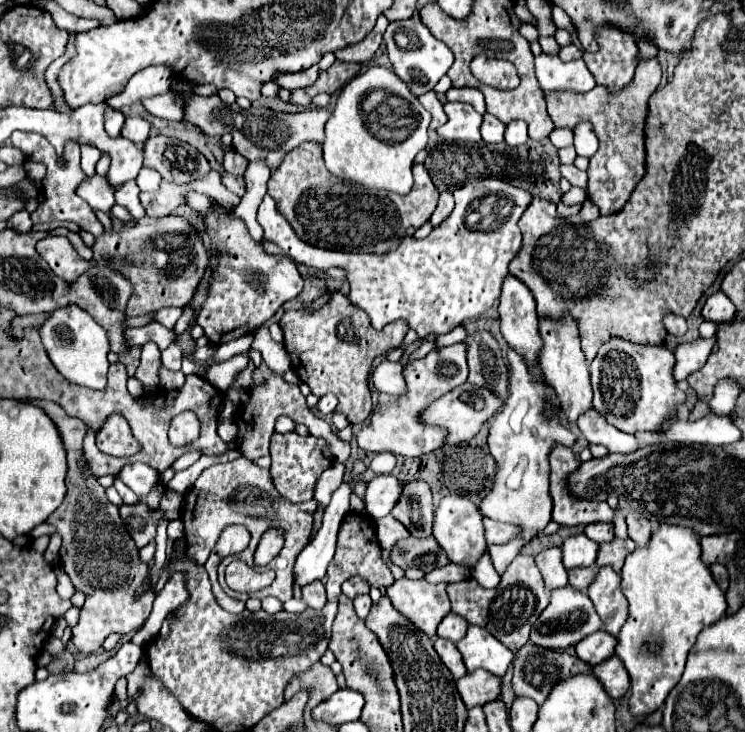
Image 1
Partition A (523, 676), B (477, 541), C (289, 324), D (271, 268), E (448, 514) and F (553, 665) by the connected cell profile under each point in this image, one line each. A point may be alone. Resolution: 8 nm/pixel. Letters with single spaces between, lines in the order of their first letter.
A F
B E
C
D

